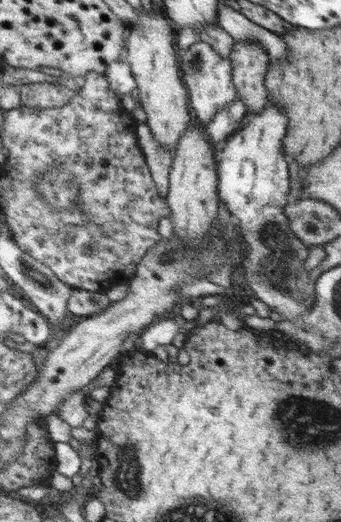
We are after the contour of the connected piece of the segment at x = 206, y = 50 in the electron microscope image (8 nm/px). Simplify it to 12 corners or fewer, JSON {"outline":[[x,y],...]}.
{"outline":[[198,40],[178,69],[206,126],[238,95],[231,58]]}

